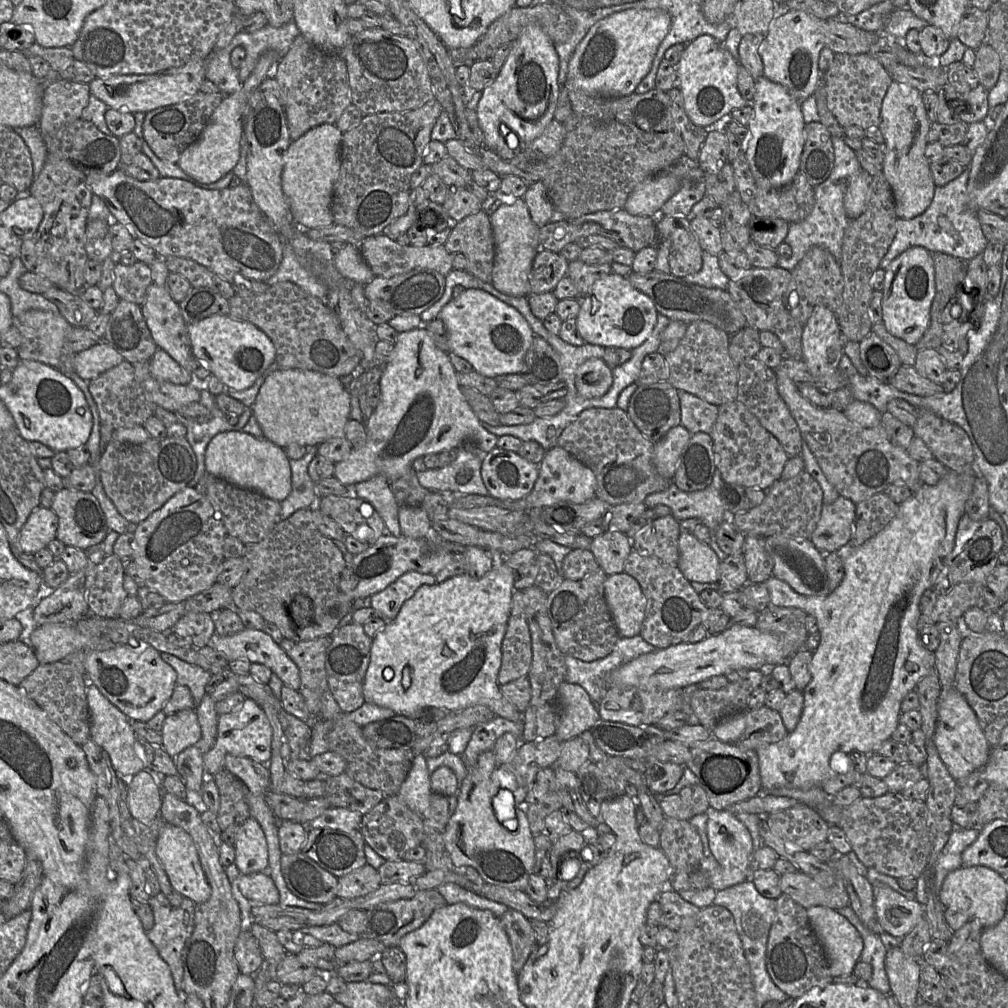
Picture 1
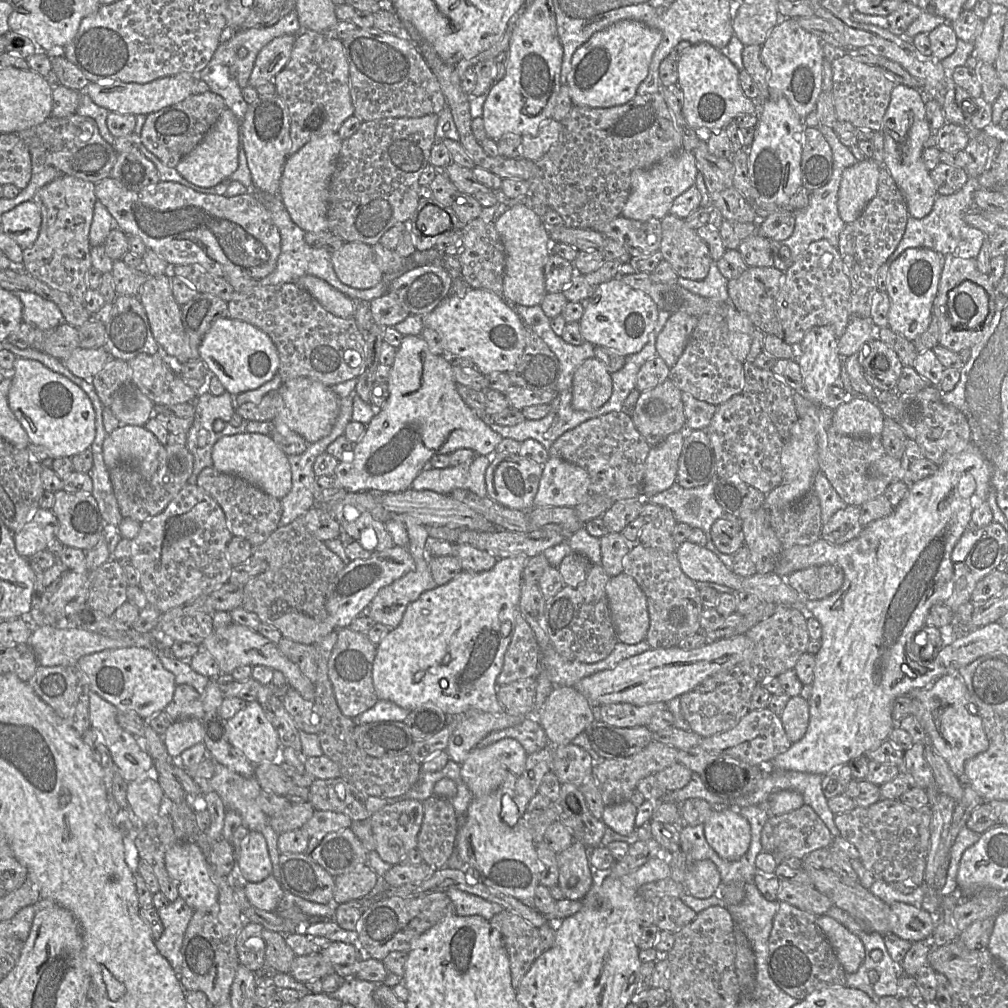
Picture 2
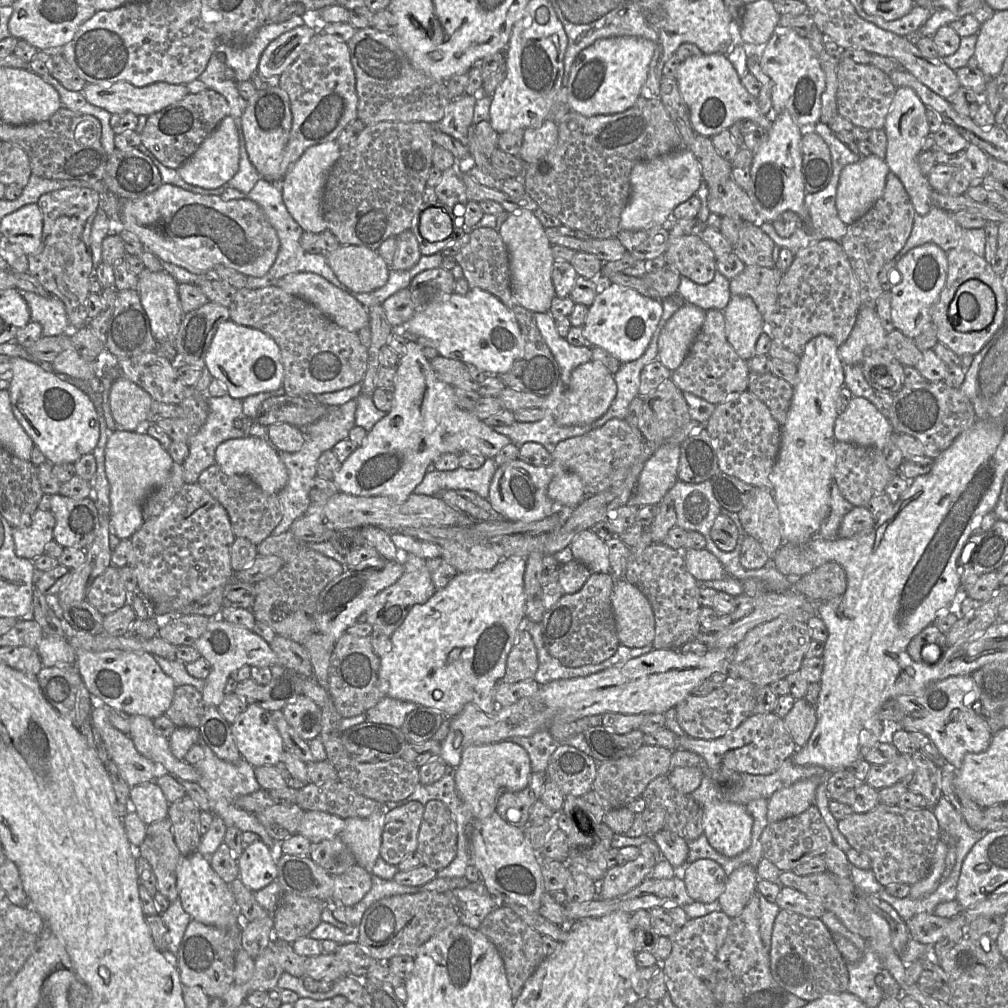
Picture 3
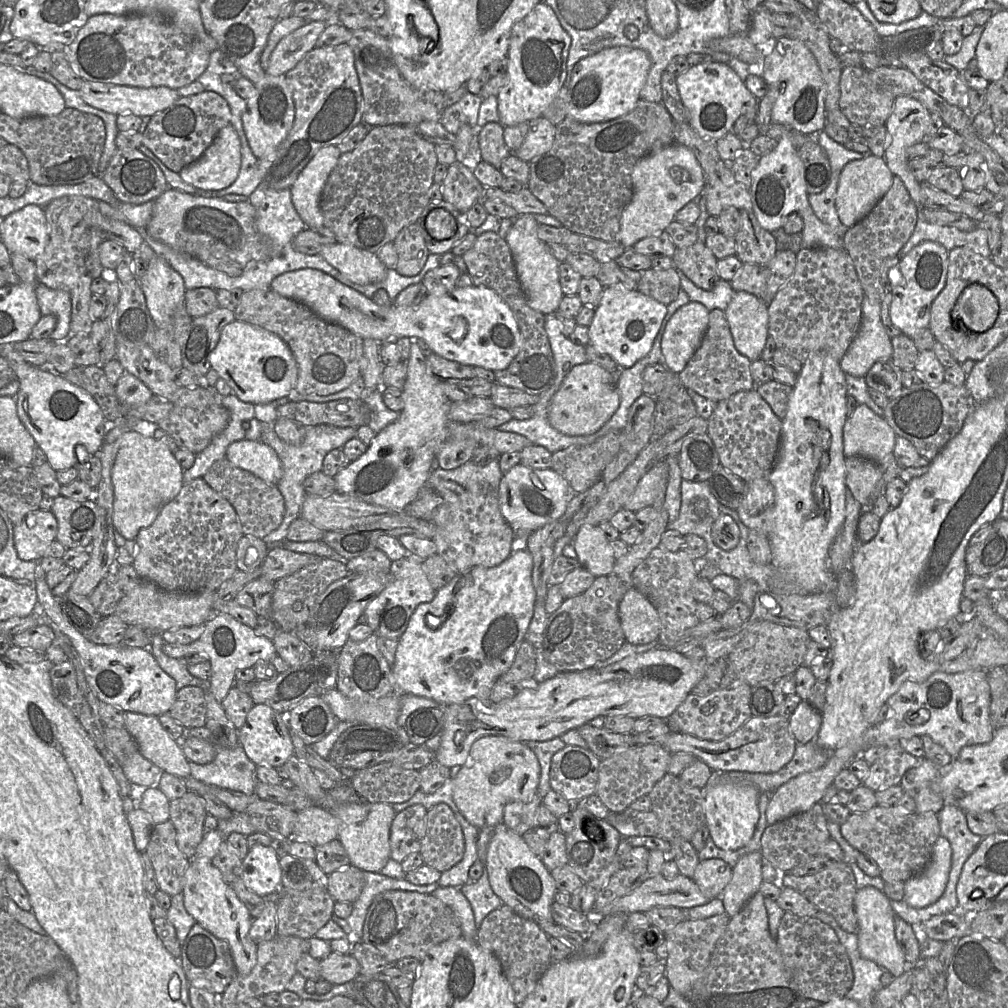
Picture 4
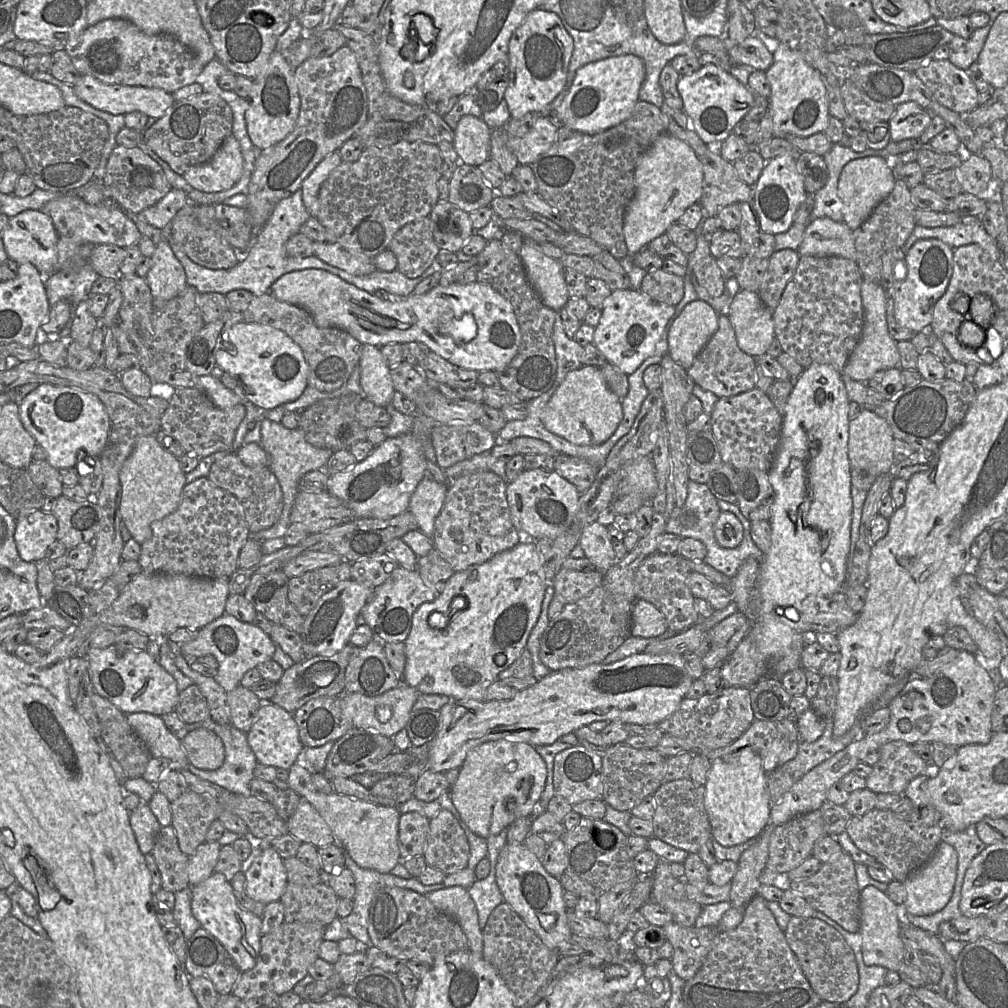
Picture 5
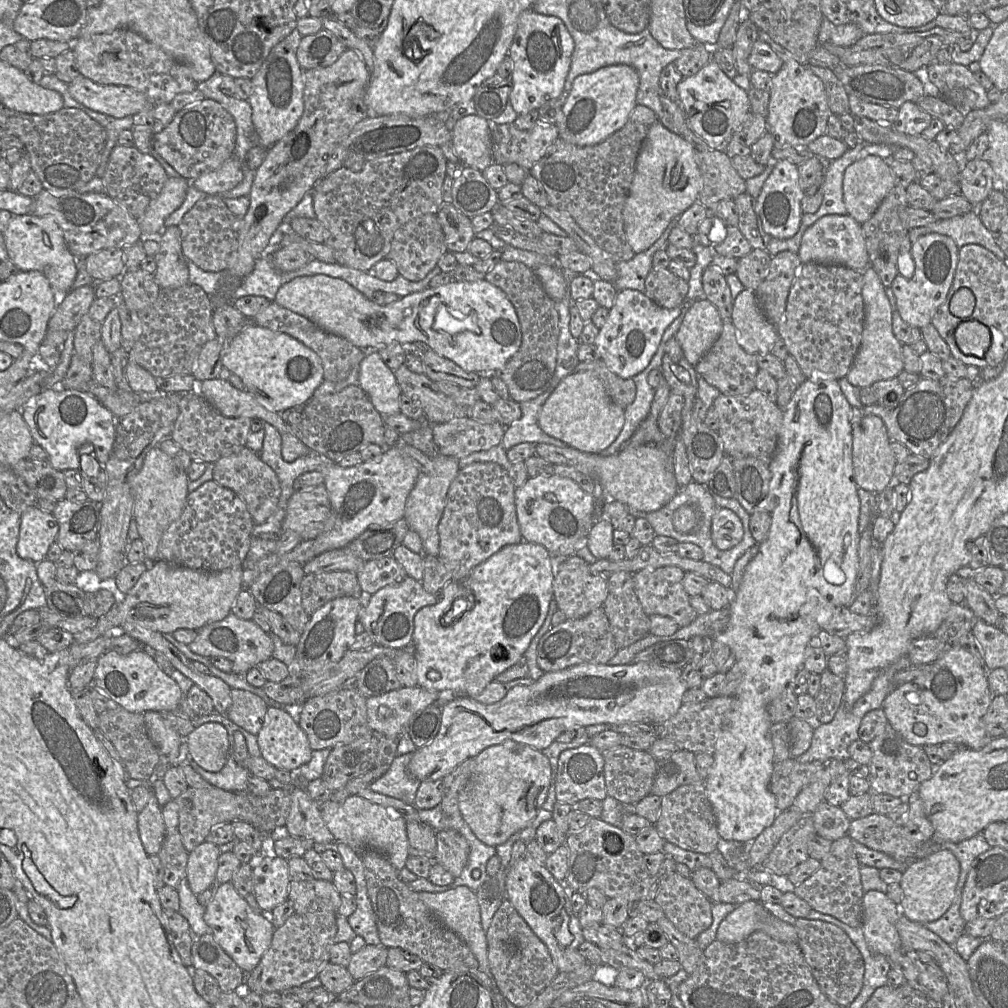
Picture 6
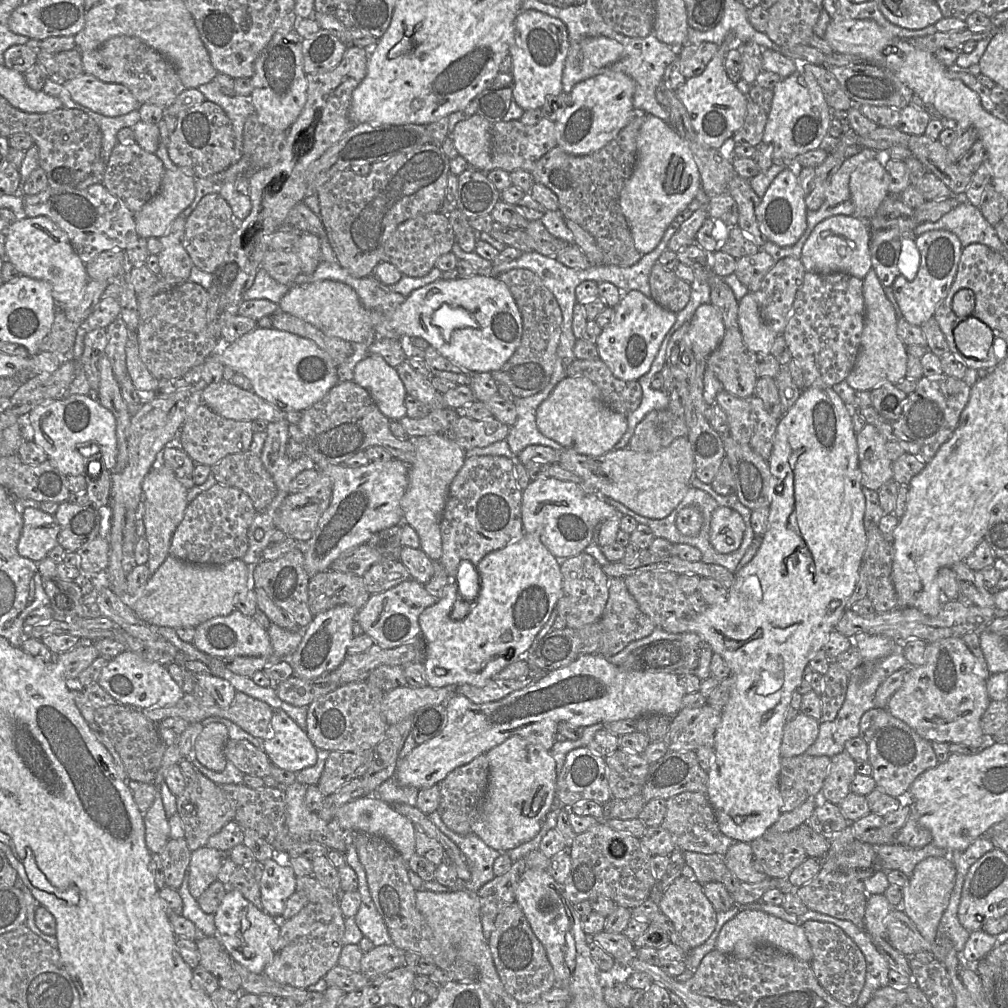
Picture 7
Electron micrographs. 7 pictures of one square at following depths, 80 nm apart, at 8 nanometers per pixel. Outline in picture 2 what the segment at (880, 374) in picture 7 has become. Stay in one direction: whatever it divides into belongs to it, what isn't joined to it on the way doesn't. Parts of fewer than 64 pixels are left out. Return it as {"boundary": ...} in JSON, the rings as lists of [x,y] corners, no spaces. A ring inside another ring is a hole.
{"boundary":[[[851,317],[844,334],[838,339],[842,358],[857,354],[864,344],[876,337],[876,327],[870,319]]]}

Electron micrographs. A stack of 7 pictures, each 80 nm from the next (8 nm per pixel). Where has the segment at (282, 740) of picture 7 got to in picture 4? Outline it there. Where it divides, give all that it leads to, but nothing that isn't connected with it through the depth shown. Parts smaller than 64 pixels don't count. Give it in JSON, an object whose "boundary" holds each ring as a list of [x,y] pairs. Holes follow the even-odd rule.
{"boundary":[[[265,704],[254,705],[237,736],[248,758],[257,766],[279,767],[294,755],[286,714]]]}

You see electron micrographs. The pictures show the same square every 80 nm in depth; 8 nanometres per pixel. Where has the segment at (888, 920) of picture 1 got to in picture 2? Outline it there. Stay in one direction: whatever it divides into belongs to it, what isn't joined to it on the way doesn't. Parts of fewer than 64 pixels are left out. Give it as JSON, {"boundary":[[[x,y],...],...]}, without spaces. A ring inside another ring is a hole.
{"boundary":[[[903,902],[890,904],[890,933],[911,942],[929,939],[937,919],[923,908]]]}

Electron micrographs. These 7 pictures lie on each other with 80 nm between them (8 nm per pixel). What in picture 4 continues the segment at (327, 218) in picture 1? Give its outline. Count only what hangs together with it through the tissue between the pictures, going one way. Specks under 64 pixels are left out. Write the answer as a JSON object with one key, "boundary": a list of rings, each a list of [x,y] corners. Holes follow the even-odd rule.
{"boundary":[[[335,145],[319,149],[290,188],[292,203],[306,228],[324,226],[321,194],[340,156],[341,152]]]}

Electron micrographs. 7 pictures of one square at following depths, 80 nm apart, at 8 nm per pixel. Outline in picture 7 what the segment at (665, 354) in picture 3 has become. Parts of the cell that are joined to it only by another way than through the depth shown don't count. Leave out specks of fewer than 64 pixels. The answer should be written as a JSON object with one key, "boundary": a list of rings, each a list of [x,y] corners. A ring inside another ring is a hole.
{"boundary":[[[711,303],[700,305],[689,321],[687,332],[695,359],[707,359],[721,343],[725,331],[716,307]]]}

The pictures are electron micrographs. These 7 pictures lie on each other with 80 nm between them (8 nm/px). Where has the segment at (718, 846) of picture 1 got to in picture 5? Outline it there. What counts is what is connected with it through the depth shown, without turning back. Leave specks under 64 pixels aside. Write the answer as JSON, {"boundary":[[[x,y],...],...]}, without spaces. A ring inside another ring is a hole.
{"boundary":[[[744,747],[733,754],[712,761],[705,783],[704,805],[711,825],[712,837],[722,846],[742,844],[760,835],[769,823],[770,796],[767,772],[763,769],[761,757],[751,747]]]}

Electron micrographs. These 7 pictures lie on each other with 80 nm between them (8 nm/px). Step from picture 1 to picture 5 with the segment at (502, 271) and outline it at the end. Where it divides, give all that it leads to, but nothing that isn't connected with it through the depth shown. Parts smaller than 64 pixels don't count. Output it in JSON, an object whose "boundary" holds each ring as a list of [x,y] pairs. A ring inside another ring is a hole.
{"boundary":[[[525,239],[518,255],[521,258],[527,279],[542,303],[558,312],[570,298],[565,283],[561,261],[548,257],[533,246],[532,239]]]}

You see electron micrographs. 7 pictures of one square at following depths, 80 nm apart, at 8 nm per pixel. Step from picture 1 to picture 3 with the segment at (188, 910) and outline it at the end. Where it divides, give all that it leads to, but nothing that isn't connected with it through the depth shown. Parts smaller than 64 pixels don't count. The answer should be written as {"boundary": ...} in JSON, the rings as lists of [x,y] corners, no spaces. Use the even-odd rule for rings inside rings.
{"boundary":[[[180,898],[172,901],[168,909],[161,915],[162,921],[166,925],[167,952],[169,958],[176,963],[176,956],[182,942],[182,938],[192,917],[183,909]]]}

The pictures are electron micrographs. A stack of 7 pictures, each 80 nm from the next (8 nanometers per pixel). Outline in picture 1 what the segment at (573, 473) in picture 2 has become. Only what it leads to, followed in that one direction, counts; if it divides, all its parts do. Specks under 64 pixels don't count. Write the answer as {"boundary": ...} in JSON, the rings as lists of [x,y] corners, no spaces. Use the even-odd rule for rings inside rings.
{"boundary":[[[560,446],[547,450],[539,464],[539,474],[532,491],[524,498],[528,509],[543,508],[561,501],[582,504],[595,497],[596,479],[586,465]]]}

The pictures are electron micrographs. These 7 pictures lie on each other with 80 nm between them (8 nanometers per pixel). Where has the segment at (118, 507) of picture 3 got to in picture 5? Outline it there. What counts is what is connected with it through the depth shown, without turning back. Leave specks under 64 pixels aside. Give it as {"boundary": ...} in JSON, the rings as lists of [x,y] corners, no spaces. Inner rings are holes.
{"boundary":[[[156,436],[138,439],[120,471],[120,514],[132,538],[140,545],[152,536],[152,524],[175,512],[180,504],[186,485],[186,474],[179,460],[165,450]]]}

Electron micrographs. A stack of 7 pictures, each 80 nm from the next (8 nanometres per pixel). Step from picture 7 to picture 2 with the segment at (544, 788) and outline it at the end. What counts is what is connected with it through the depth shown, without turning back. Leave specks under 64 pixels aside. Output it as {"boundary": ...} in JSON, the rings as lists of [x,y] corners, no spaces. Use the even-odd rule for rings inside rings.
{"boundary":[[[503,738],[486,747],[472,749],[461,764],[461,776],[473,798],[481,798],[497,790],[507,777],[519,777],[525,770],[527,755],[518,741]]]}

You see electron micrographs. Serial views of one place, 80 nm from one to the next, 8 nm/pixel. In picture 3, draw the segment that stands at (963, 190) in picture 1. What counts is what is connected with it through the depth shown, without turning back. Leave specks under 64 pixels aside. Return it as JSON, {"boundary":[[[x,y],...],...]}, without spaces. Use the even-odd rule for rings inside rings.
{"boundary":[[[932,206],[924,216],[915,214],[911,234],[893,261],[901,259],[910,249],[926,243],[934,243],[945,252],[961,248],[984,257],[985,231],[983,228],[963,228],[949,212]]]}

